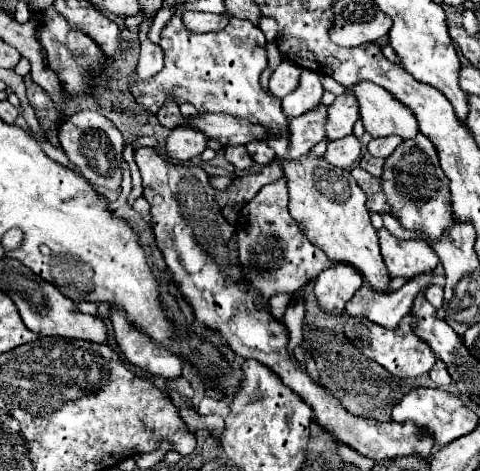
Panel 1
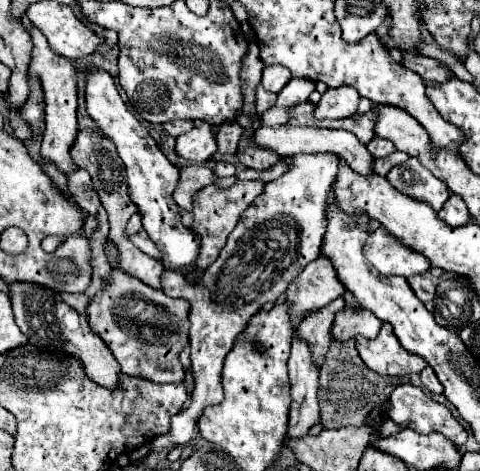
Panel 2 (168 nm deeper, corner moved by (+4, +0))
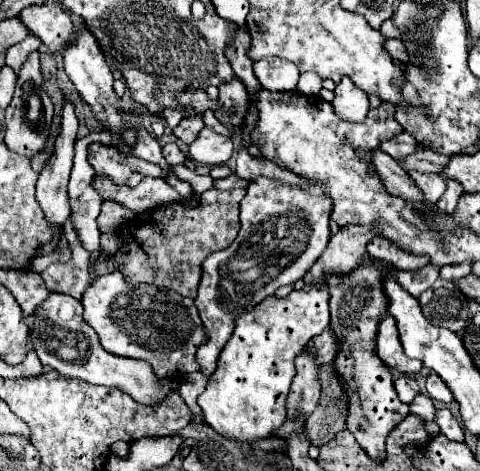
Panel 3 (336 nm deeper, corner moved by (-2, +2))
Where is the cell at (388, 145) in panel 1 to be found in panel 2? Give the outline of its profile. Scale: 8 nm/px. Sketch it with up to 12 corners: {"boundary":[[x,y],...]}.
{"boundary":[[373,137],[367,145],[373,157],[395,153],[389,139]]}

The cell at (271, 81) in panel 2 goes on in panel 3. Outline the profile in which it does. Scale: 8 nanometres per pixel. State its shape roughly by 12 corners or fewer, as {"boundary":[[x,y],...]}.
{"boundary":[[287,59],[255,63],[269,91],[295,91],[299,69]]}

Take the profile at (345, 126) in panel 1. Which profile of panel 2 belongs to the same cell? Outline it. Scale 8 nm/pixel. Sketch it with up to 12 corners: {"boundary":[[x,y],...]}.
{"boundary":[[347,85],[327,89],[317,119],[357,113],[361,95]]}

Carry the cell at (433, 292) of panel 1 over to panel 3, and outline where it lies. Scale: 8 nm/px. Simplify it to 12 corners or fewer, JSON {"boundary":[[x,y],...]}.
{"boundary":[[439,269],[397,271],[397,281],[413,297],[431,289]]}

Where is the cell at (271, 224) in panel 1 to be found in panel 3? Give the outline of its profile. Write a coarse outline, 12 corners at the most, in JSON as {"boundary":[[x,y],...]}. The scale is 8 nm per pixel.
{"boundary":[[257,177],[195,305],[215,373],[239,315],[325,251],[327,185]]}

